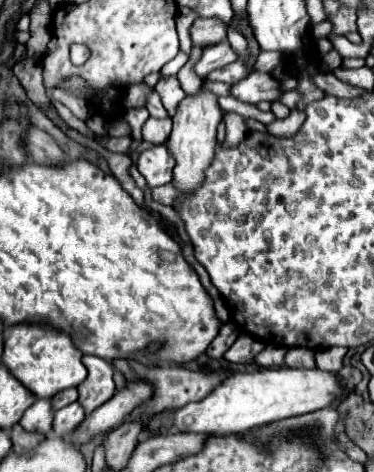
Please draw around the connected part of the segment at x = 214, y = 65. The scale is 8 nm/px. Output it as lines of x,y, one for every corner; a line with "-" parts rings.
226,40
226,42
214,44
214,46
206,46
204,52
202,52
202,58
194,66
194,70
204,80
212,70
218,70
226,64
232,64
234,60
238,60
238,54
232,50
230,42

